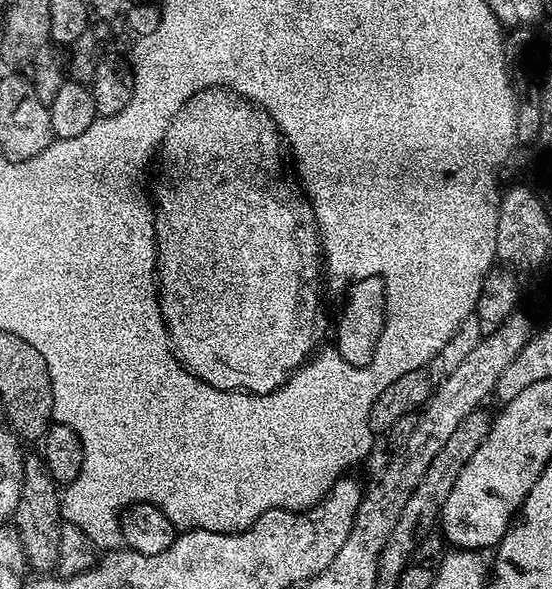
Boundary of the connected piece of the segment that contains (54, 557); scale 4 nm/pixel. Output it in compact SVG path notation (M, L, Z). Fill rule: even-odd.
M30 453L25 460L25 480L17 509L17 529L21 533L21 547L27 566L33 572L53 572L59 560L59 536L63 519L61 516L62 491L49 473L44 457Z

